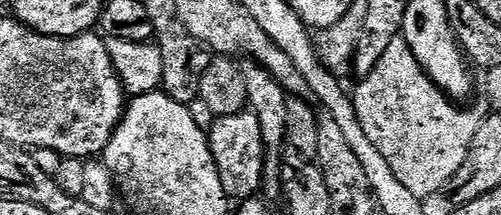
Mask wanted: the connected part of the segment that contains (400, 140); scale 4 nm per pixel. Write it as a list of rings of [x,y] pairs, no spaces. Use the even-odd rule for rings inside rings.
[[[393,38],[383,48],[384,53],[375,61],[375,68],[360,80],[361,84],[354,91],[356,117],[366,132],[366,138],[370,138],[382,158],[386,158],[398,182],[406,186],[410,194],[423,198],[440,191],[464,165],[465,152],[470,144],[468,120],[420,69],[419,62],[412,57],[403,39]]]

